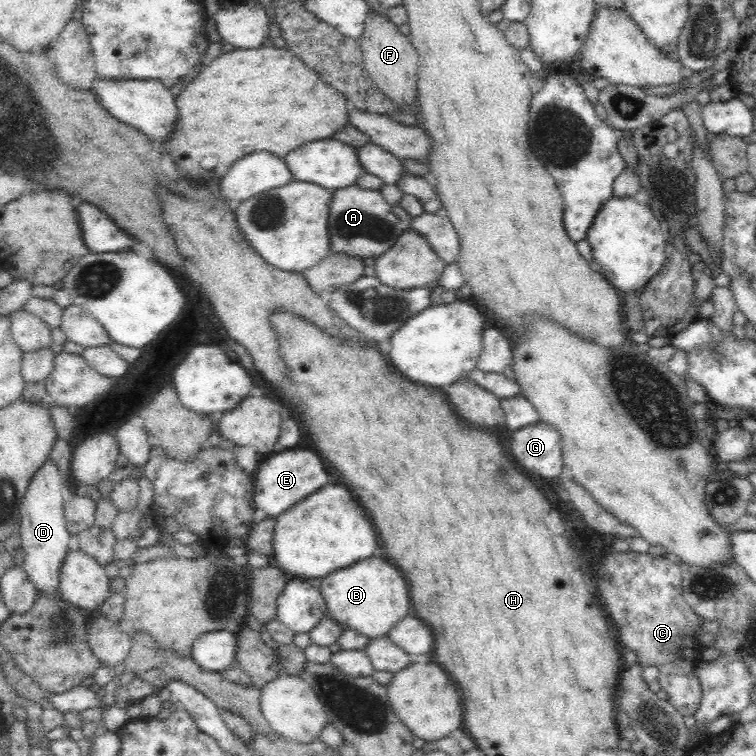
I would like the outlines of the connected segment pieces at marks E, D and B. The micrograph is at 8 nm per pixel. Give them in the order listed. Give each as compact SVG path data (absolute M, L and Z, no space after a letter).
M284 450L262 460L253 474L254 510L259 516L280 516L293 508L300 500L328 484L328 476L322 464L321 455L312 450Z
M48 456L44 464L34 472L30 484L27 486L22 504L20 504L19 536L25 554L22 562L23 569L28 572L29 579L34 583L37 592L57 594L58 574L60 566L68 554L70 533L65 523L63 486L66 477L59 471L53 459Z
M366 558L348 568L340 568L321 578L320 592L327 615L354 629L358 634L375 639L388 634L399 621L410 614L410 596L408 586L396 566L384 562L382 558Z

